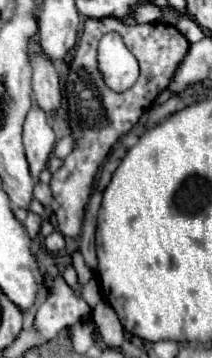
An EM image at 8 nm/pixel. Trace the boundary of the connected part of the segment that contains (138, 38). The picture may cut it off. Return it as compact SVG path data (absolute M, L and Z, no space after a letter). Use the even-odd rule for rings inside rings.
M102 18L102 20L86 20L84 32L76 46L76 54L70 62L70 70L66 76L66 100L68 100L68 122L70 130L76 138L74 150L64 158L64 164L58 172L52 174L50 188L54 196L54 214L58 220L58 230L64 236L78 238L84 218L84 208L90 198L94 176L110 152L112 144L126 134L140 116L154 104L156 96L170 84L174 70L182 62L184 54L188 52L188 40L178 32L178 28L152 22L152 24L136 24L136 26L120 26L116 18ZM108 32L124 32L124 44L140 62L140 78L138 82L126 92L112 92L98 70L98 42Z

